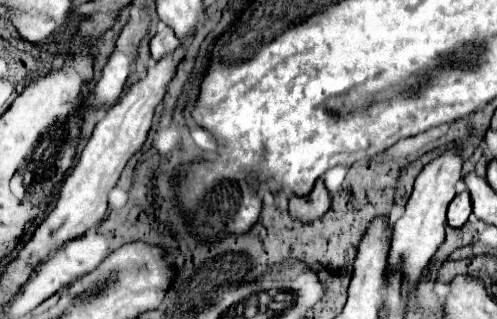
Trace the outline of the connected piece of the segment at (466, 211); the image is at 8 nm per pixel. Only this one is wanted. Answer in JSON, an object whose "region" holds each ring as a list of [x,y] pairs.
{"region":[[[468,192],[458,194],[458,196],[450,202],[450,206],[448,206],[448,224],[450,224],[452,228],[460,228],[460,226],[468,220],[470,212],[472,212],[470,194],[468,194]]]}

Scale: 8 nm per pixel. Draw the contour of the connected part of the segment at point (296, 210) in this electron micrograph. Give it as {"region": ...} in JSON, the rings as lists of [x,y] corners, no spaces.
{"region":[[[318,180],[308,196],[292,196],[290,198],[290,216],[300,222],[314,222],[324,216],[330,208],[330,194],[322,180]]]}

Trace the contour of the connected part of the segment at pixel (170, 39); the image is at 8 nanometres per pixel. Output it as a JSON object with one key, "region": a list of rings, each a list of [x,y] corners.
{"region":[[[166,26],[164,30],[156,32],[150,40],[150,52],[152,52],[152,58],[154,60],[160,60],[160,56],[172,52],[176,46],[180,44],[180,40],[176,40],[176,34],[170,26]]]}

